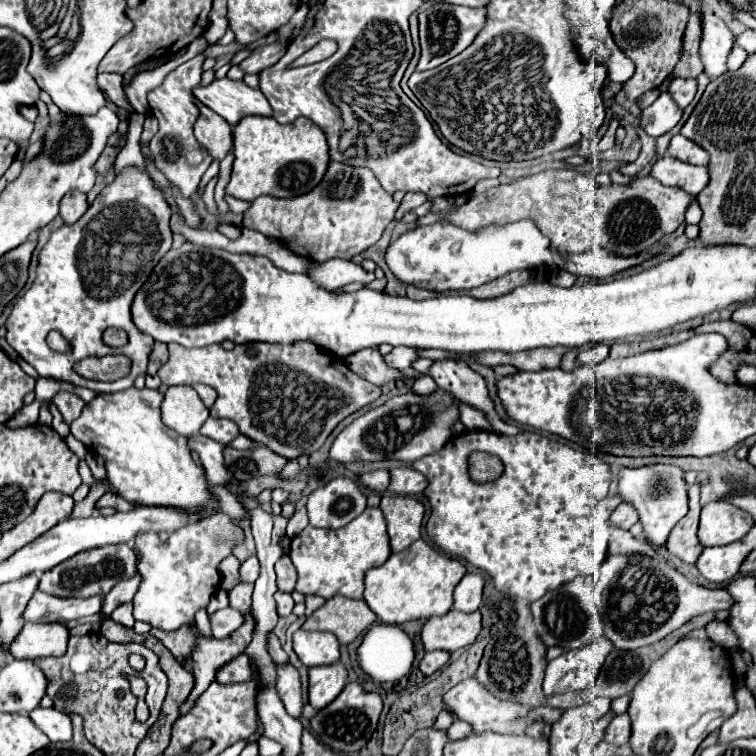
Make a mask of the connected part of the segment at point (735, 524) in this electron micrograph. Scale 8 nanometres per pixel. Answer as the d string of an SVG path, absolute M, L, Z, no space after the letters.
M716 500L702 508L698 538L702 546L724 546L742 540L752 526L754 520L748 512L730 502Z

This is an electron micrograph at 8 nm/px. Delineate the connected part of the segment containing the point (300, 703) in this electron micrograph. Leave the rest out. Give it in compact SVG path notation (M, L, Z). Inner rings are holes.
M286 664L286 666L276 666L278 670L278 694L288 710L290 716L300 718L302 716L302 708L304 708L304 700L302 700L302 684L300 684L300 674L294 666Z

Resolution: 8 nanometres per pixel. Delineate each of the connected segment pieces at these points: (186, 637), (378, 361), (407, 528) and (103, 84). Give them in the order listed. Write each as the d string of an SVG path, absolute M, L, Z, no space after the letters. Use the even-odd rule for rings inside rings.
M152 628L150 634L160 640L170 652L172 656L178 660L178 662L188 662L190 656L192 656L192 650L196 648L196 636L190 628L184 628L184 630L176 630L174 634L166 634L164 630L156 630Z
M376 348L360 350L360 352L352 354L352 356L348 356L346 360L348 360L348 364L350 364L348 368L350 368L352 372L356 372L358 376L362 376L364 380L368 380L368 382L372 382L372 384L376 384L376 386L382 386L382 384L386 384L386 382L390 382L390 380L400 380L400 378L404 378L402 372L390 368L390 366L384 362L382 354L380 354Z
M384 494L380 508L388 522L392 552L402 552L420 538L420 526L424 518L422 502L418 502L412 496Z
M98 74L98 86L118 108L124 108L126 112L134 114L134 108L130 106L122 90L122 74Z

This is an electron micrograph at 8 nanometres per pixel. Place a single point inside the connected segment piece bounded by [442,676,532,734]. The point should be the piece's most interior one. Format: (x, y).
(469, 701)

